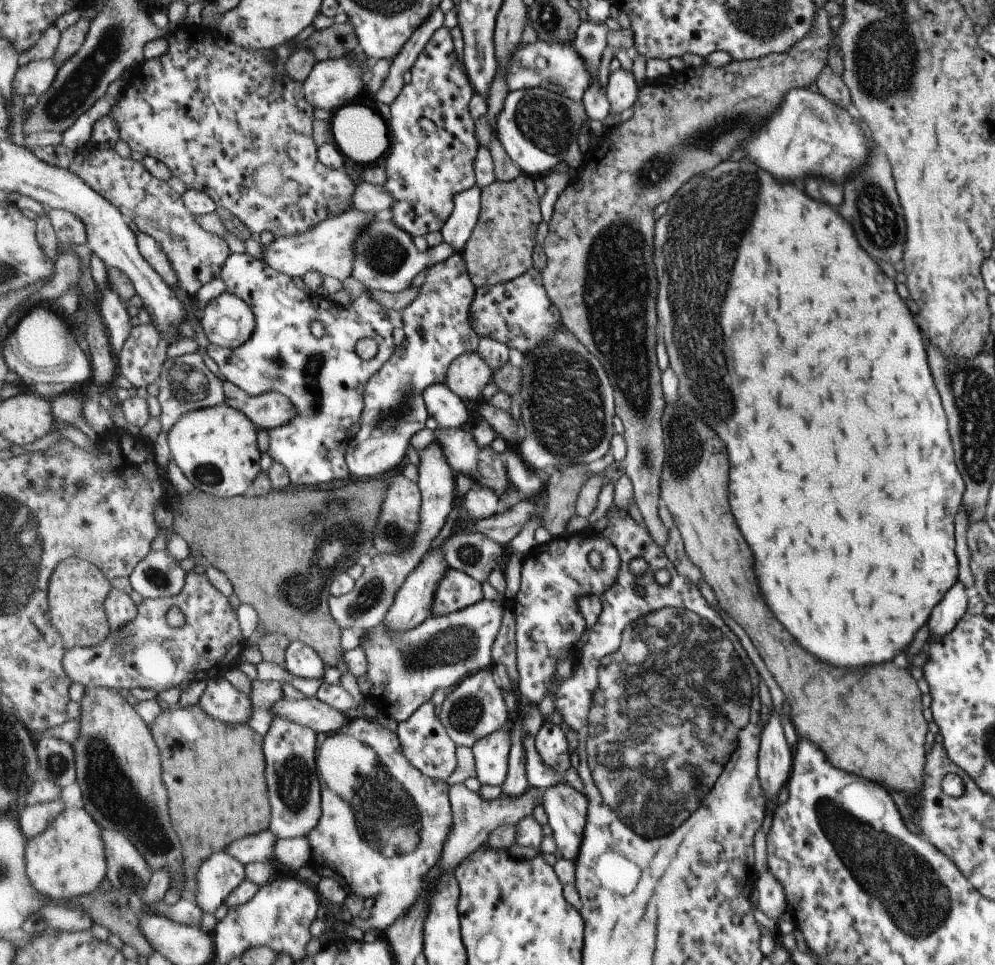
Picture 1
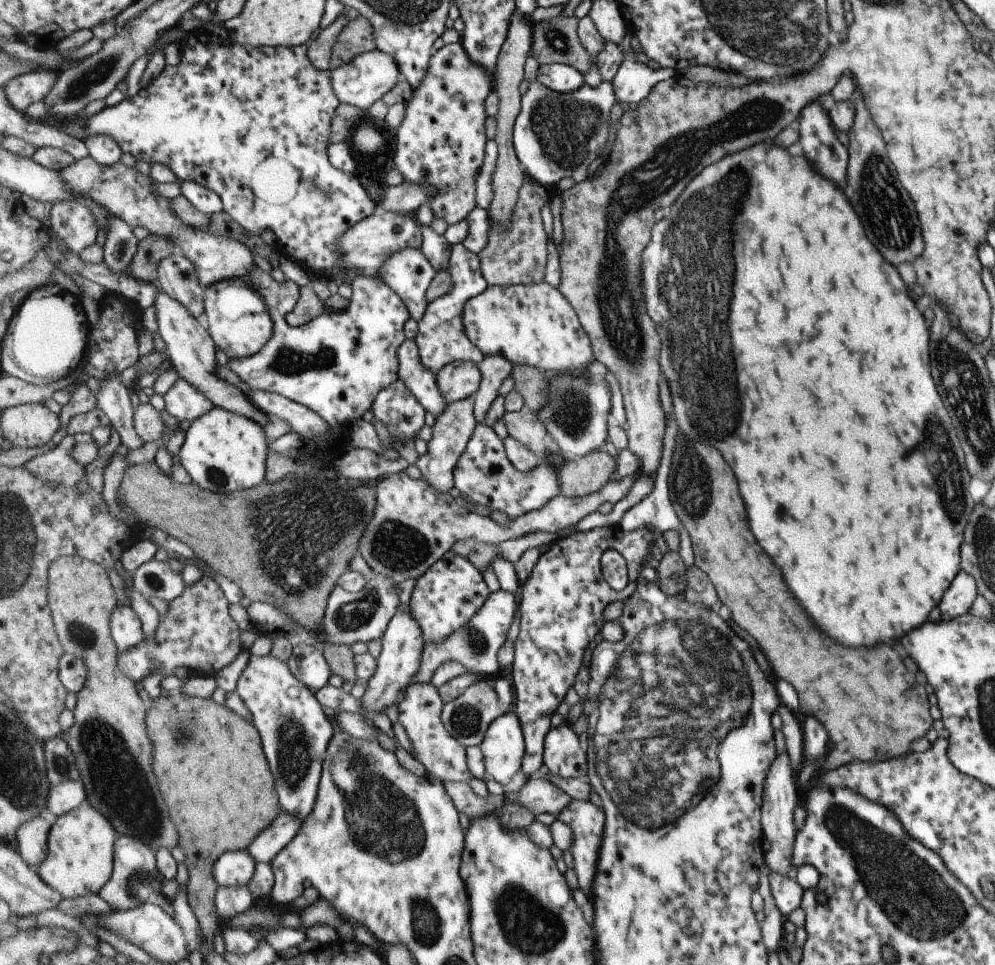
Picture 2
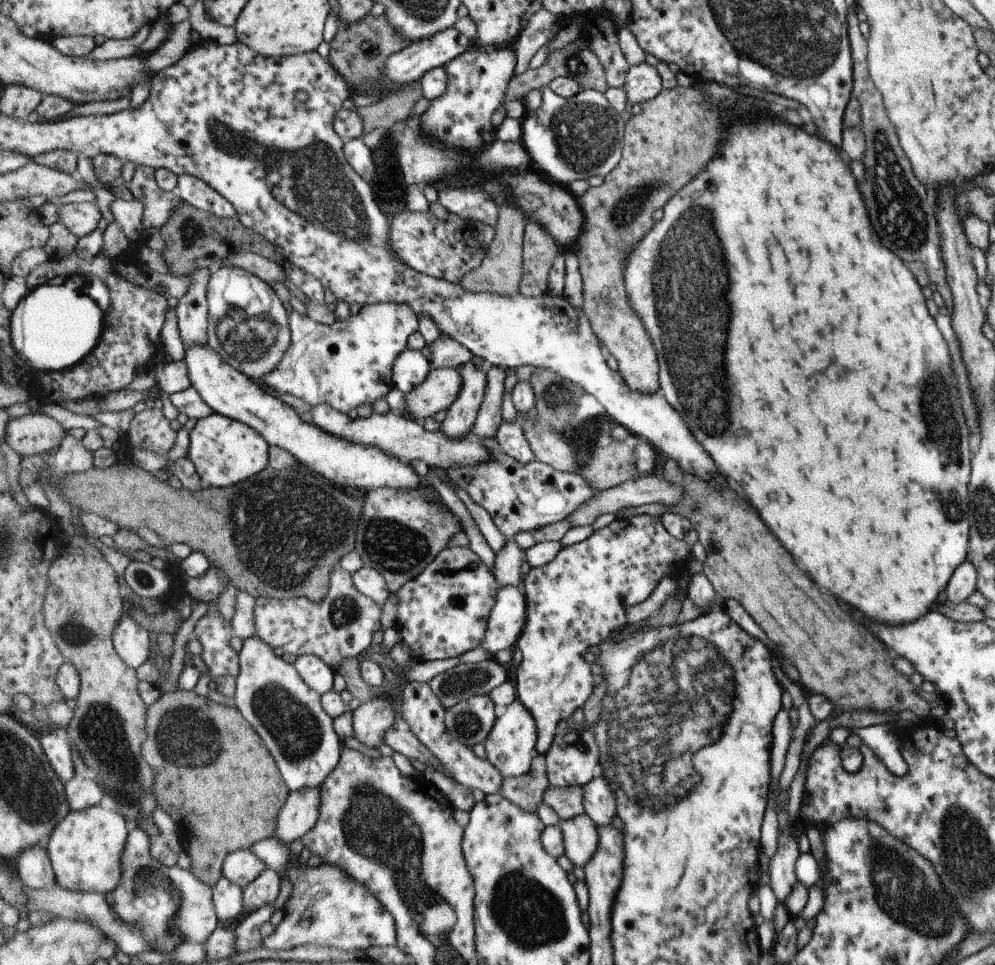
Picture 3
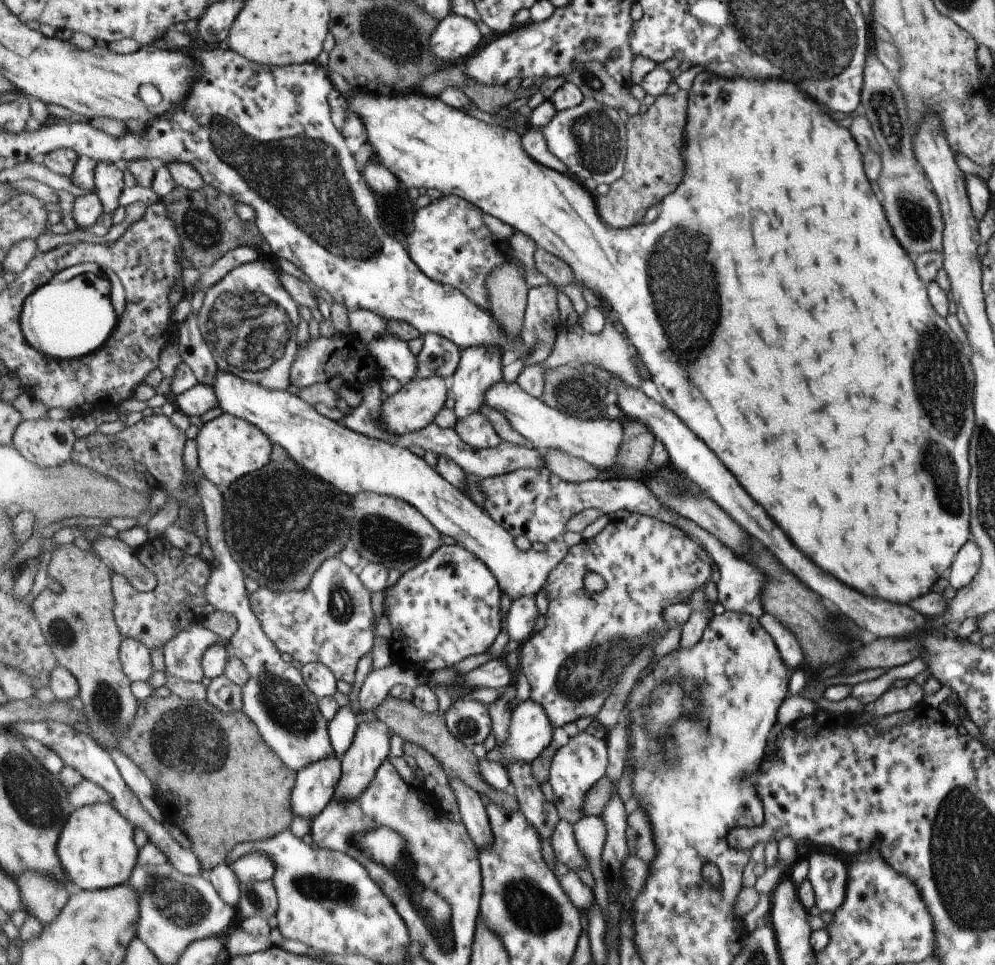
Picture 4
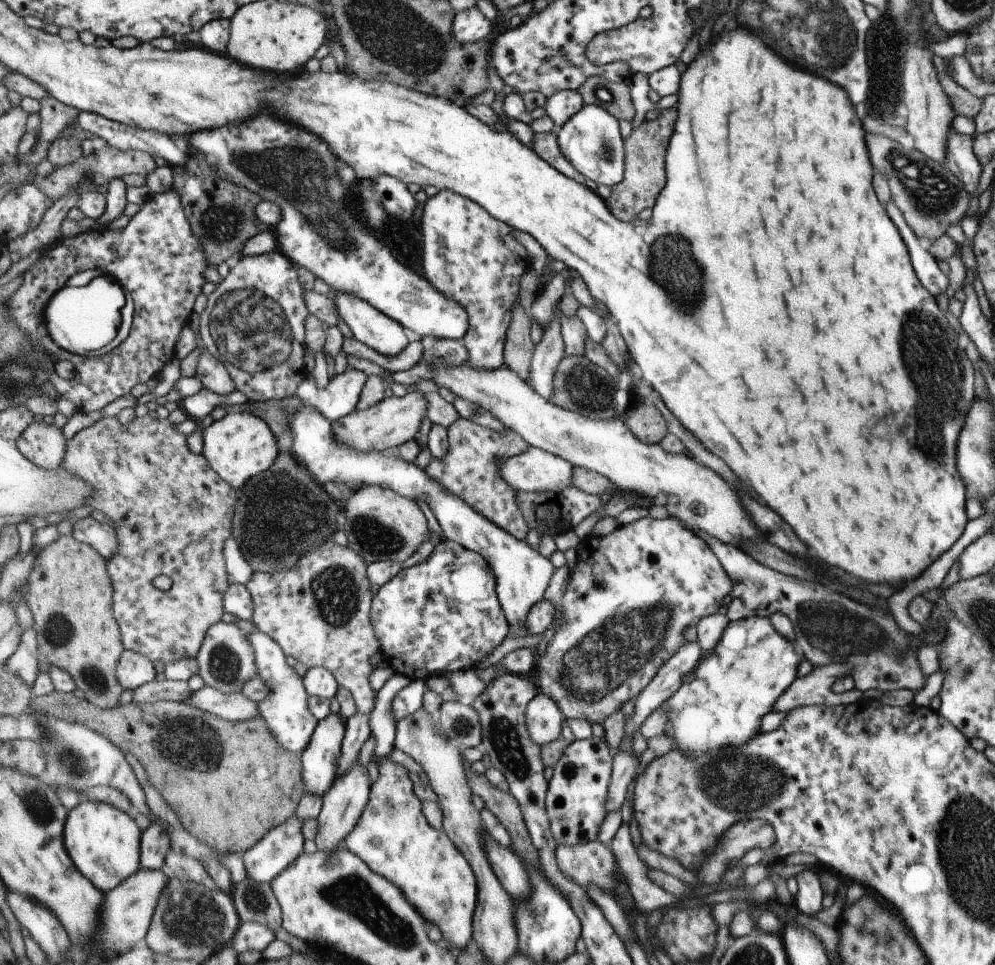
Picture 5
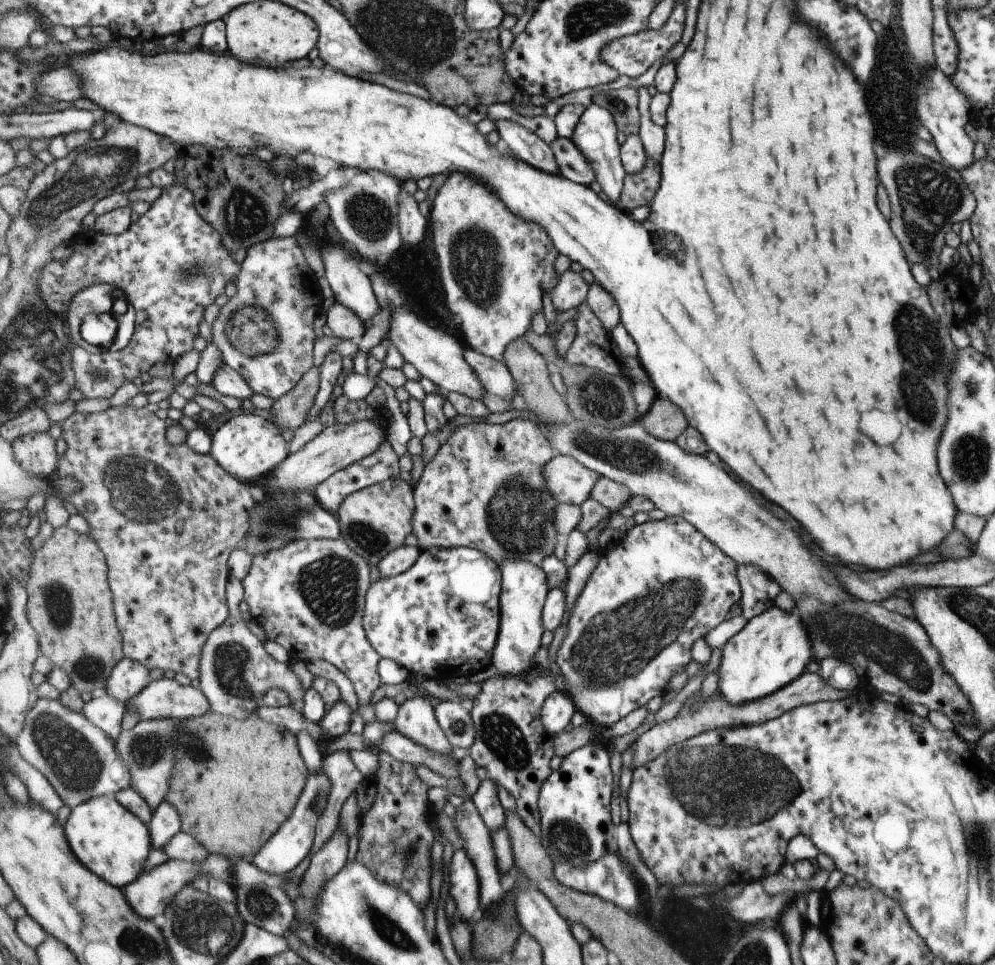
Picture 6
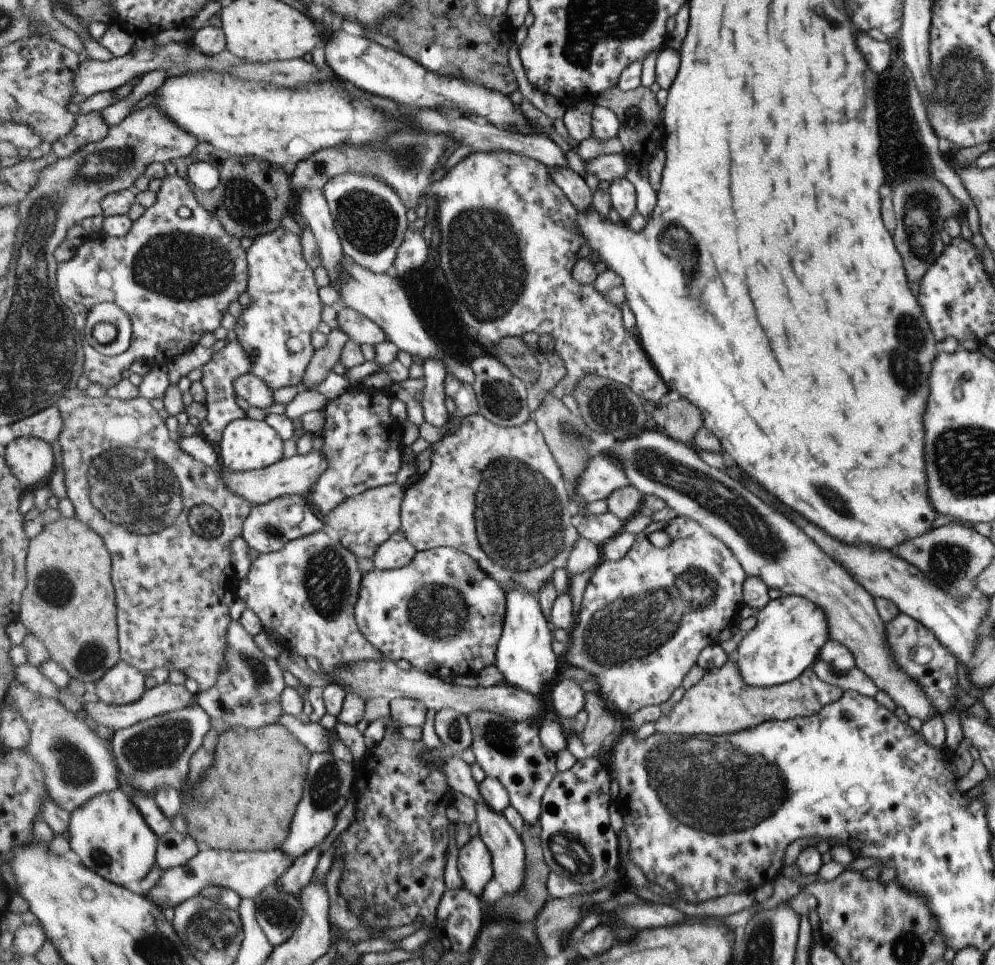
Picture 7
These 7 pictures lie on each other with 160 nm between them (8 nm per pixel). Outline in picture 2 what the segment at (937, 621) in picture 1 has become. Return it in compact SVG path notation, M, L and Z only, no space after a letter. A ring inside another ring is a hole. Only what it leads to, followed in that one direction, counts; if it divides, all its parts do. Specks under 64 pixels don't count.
M960 570L941 595L937 607L940 612L947 612L953 618L968 612L975 595L975 579L968 572Z

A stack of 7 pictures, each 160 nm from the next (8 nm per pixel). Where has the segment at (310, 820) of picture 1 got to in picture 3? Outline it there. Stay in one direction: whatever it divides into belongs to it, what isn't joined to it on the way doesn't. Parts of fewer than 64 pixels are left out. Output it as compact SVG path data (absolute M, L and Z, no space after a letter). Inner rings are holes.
M258 634L244 640L243 648L239 650L239 676L235 676L234 706L250 721L251 726L260 734L271 754L275 756L279 770L283 772L291 792L303 791L306 788L319 787L335 770L342 759L343 744L335 732L333 717L322 705L322 694L303 680L298 668L285 662L281 656L273 652L273 647L267 644Z

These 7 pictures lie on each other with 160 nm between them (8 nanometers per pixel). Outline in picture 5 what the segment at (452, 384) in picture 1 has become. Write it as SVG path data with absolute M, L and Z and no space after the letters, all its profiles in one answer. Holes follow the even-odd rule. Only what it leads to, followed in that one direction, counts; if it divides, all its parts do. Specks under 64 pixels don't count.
M414 389L412 393L402 398L395 396L386 398L380 403L365 410L355 410L342 419L332 419L333 426L341 440L347 445L354 446L359 452L367 453L372 450L397 450L398 446L405 444L417 436L421 422L429 412L429 398L425 393Z

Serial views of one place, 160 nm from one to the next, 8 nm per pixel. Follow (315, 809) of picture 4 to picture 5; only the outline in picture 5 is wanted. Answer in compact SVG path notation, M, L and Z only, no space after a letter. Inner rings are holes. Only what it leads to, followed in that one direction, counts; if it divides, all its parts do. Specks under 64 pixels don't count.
M331 713L318 722L310 746L301 753L306 790L324 794L337 780L338 760L346 735L347 725L339 713Z

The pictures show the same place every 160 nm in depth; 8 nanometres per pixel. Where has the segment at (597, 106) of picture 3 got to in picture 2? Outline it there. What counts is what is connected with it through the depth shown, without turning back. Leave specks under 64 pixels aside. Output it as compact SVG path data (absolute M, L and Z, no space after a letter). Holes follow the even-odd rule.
M529 55L527 62L525 62L525 78L523 78L524 81L527 80L527 82L529 82L529 88L527 88L526 93L522 96L522 111L519 115L519 118L516 120L516 127L514 128L514 145L516 146L518 157L521 159L521 162L527 172L527 176L531 177L539 184L542 184L544 187L556 188L557 184L559 184L563 178L575 178L577 183L583 182L588 178L587 174L589 174L589 168L591 168L591 164L593 164L593 162L595 162L595 160L601 156L601 148L605 148L605 146L607 146L607 142L609 142L609 136L611 136L611 134L609 134L609 130L611 130L611 123L609 123L609 120L612 119L611 108L613 108L615 103L618 102L618 97L615 94L614 85L610 82L603 81L595 88L589 84L586 84L578 91L563 94L550 89L547 85L544 85L538 79L538 68L539 64L536 59L532 55Z

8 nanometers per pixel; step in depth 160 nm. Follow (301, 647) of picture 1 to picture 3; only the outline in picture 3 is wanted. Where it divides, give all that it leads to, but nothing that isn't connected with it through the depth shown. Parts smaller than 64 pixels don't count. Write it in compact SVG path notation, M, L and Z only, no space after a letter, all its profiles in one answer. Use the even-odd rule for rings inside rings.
M303 655L298 657L294 665L298 668L303 680L306 680L306 683L319 694L324 695L334 690L333 680L337 671L321 660L321 657Z

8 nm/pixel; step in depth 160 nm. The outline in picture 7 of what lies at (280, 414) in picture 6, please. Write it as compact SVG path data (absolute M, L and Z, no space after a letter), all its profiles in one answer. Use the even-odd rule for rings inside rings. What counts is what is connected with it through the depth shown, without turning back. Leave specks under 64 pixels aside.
M334 323L331 332L327 335L326 344L313 351L313 358L305 370L304 380L299 389L309 389L310 386L321 384L329 373L335 368L335 364L340 361L343 349L349 342L350 336L342 331L339 324Z

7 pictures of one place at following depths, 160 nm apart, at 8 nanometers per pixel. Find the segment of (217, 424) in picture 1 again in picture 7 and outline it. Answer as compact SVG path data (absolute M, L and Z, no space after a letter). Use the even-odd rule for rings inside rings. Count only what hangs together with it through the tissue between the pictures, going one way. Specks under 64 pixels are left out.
M245 417L231 422L225 429L223 440L218 447L220 465L232 471L245 472L259 470L278 463L285 456L285 442L264 420L253 420Z

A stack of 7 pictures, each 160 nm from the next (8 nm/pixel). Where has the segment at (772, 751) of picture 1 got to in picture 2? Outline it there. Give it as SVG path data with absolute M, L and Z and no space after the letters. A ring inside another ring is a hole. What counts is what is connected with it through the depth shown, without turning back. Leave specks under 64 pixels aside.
M782 753L776 756L770 768L769 775L766 776L765 786L762 788L763 804L761 822L767 842L769 842L766 865L771 871L780 875L792 875L790 863L794 845L794 834L796 833L793 825L793 810L800 804L796 775L797 773L790 769L788 756Z

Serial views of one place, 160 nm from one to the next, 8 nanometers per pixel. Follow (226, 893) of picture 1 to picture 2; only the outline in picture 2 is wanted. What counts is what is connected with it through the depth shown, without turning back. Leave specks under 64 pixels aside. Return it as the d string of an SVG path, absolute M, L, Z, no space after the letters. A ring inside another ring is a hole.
M227 851L218 858L214 875L219 886L247 887L257 870L258 862L248 851Z

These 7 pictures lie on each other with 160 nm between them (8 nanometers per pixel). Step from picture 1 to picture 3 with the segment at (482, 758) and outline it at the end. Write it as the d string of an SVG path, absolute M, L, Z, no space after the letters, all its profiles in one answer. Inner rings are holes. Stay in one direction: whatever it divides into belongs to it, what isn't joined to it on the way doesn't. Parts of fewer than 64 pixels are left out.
M517 699L496 720L489 738L483 742L487 760L490 760L502 773L504 778L520 777L531 770L535 756L538 755L537 741L539 729L536 718L531 711Z

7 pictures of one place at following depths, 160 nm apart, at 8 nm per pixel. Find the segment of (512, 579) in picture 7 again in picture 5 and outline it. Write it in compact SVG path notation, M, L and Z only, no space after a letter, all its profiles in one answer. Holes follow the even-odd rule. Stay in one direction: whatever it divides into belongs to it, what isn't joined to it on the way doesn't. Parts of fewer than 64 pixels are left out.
M463 417L448 428L448 439L450 445L447 454L442 459L433 458L426 471L455 496L466 501L472 509L477 509L499 525L499 528L505 529L519 540L527 540L530 526L520 507L520 491L502 477L500 465L501 460L522 455L531 445L511 429L491 430Z

